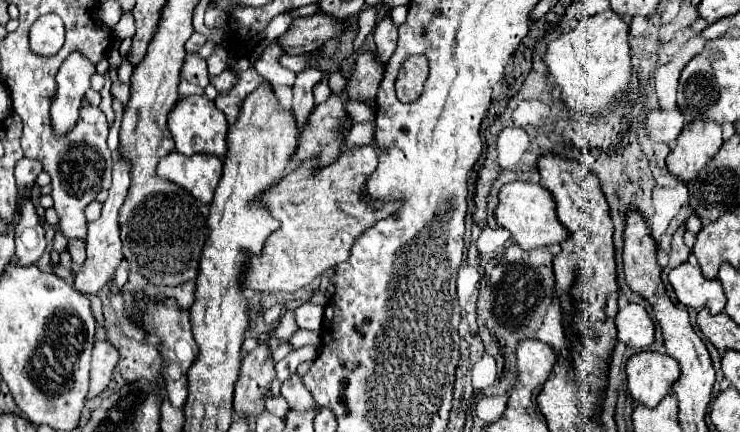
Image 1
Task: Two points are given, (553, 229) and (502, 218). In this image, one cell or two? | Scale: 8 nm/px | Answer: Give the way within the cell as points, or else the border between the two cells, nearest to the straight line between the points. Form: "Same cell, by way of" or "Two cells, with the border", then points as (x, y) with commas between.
Same cell, by way of (527, 226)

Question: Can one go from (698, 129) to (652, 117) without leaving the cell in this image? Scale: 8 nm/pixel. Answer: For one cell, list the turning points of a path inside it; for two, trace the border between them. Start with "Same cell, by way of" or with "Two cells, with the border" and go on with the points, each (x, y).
Two cells, with the border (671, 146), (673, 146), (674, 143), (676, 143), (677, 138), (679, 138), (679, 136), (681, 135), (681, 132), (684, 132), (686, 125)

